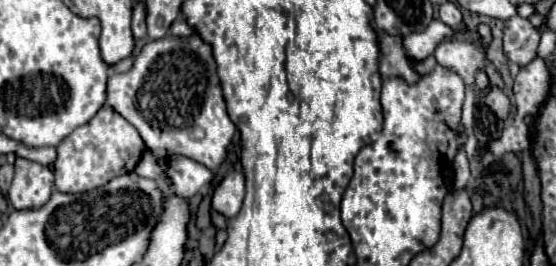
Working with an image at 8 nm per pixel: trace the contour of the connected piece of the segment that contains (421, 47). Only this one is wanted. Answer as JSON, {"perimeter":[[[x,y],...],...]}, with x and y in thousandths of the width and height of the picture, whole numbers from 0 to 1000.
{"perimeter":[[[781,75],[766,113],[748,120],[748,128],[734,128],[727,143],[727,188],[734,218],[748,218],[748,226],[763,226],[766,211],[773,211],[781,195],[781,173],[788,158],[795,158],[799,143],[813,143],[820,135],[824,113],[802,98],[791,75]]]}

